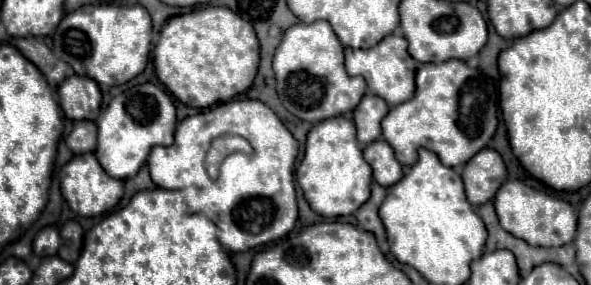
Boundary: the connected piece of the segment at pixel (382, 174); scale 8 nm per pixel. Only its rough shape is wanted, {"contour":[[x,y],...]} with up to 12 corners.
{"contour":[[384,139],[366,145],[364,159],[374,181],[390,187],[402,165]]}

